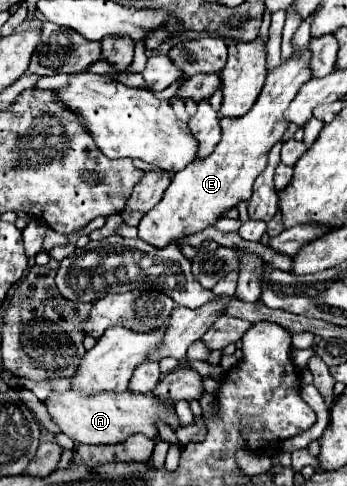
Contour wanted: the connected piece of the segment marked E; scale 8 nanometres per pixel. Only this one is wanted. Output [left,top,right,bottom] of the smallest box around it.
[138,51,312,247]

